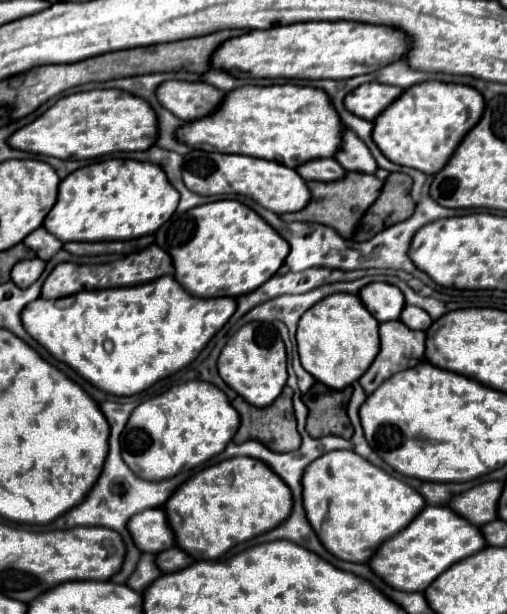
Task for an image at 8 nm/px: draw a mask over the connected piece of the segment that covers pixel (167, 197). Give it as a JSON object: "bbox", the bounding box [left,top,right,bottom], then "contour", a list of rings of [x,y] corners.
{"bbox":[44,159,178,243],"contour":[[[106,159],[100,163],[92,163],[70,173],[58,189],[58,201],[54,203],[48,219],[44,219],[44,227],[56,235],[62,243],[68,241],[108,241],[108,239],[138,239],[144,235],[156,233],[162,223],[170,219],[170,215],[178,207],[178,191],[168,183],[164,171],[154,163],[142,163],[132,159]]]}

